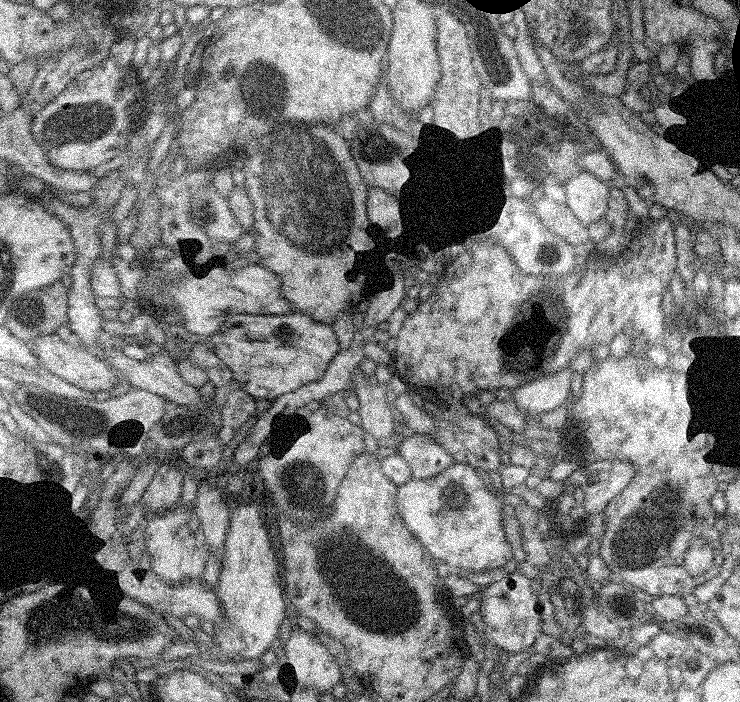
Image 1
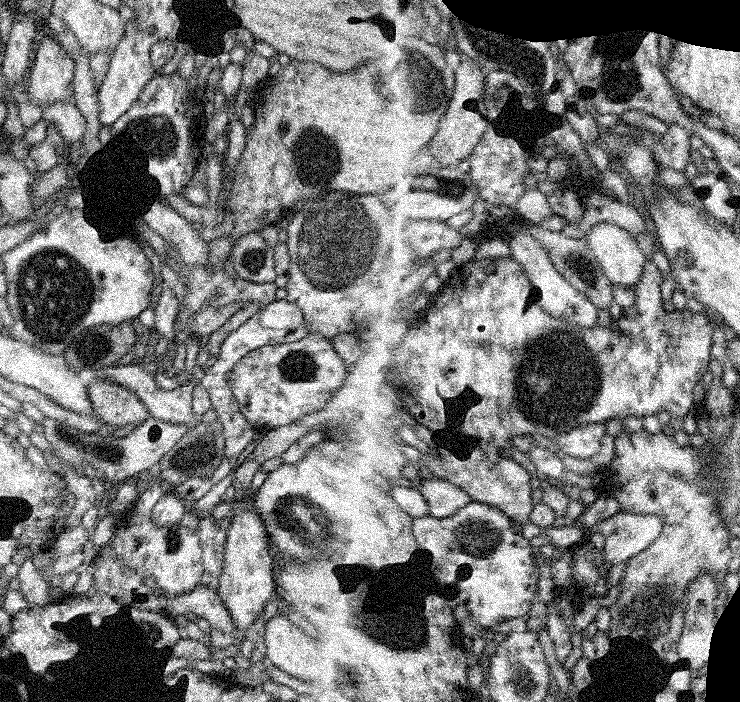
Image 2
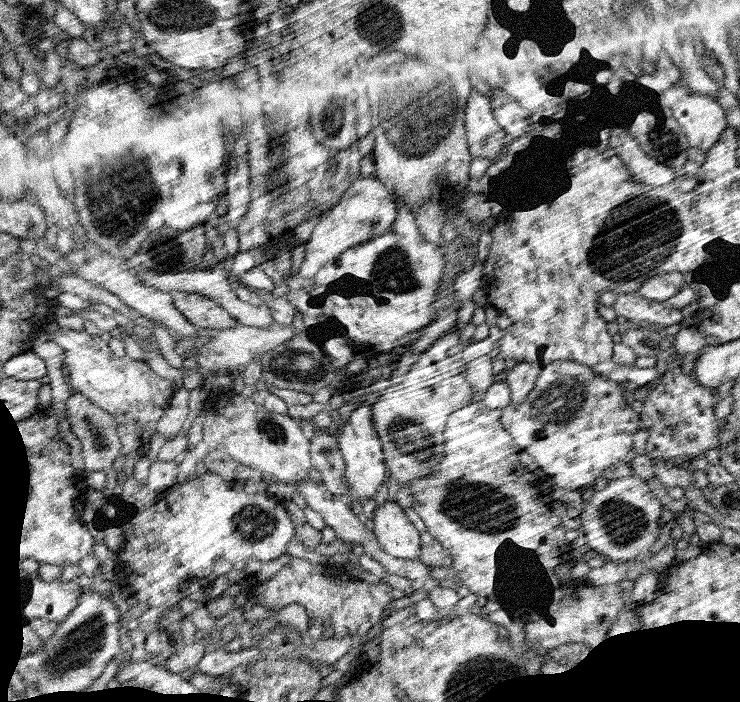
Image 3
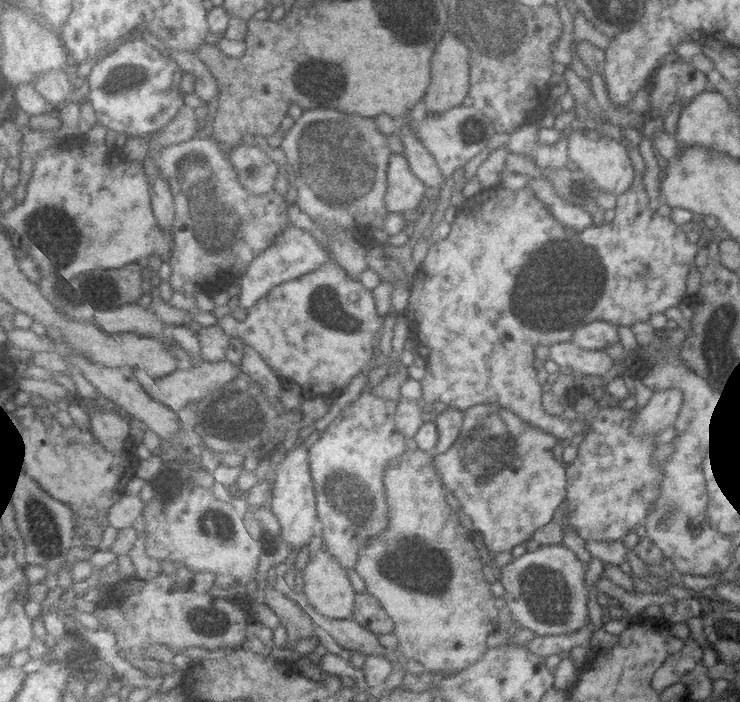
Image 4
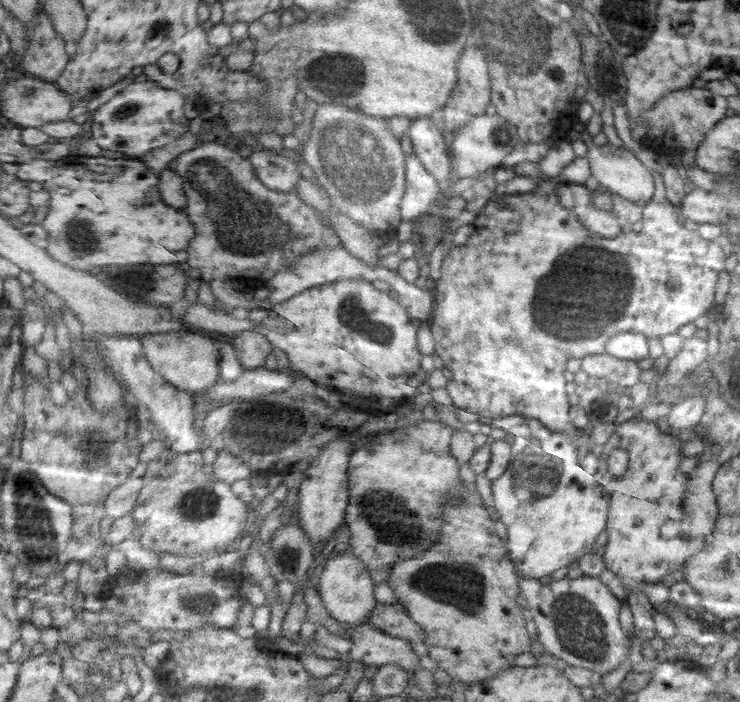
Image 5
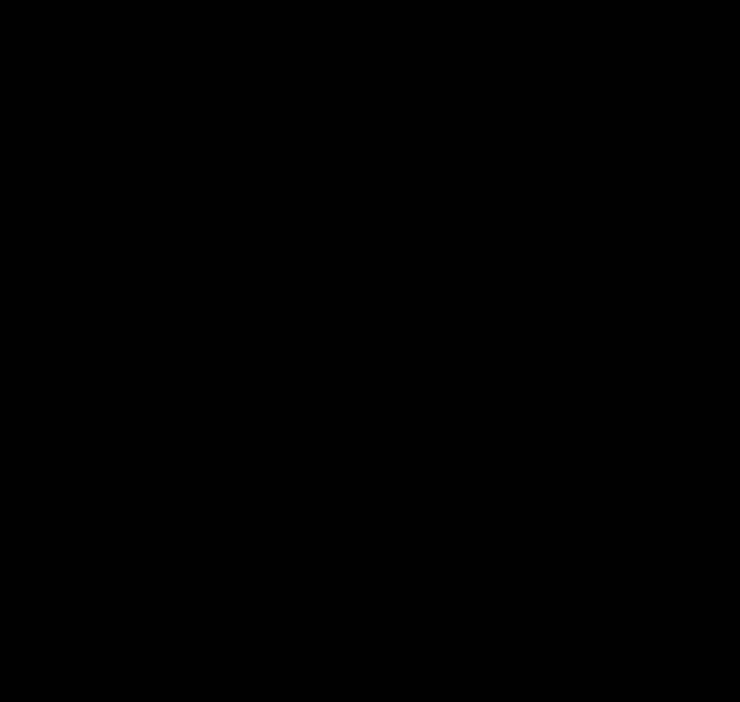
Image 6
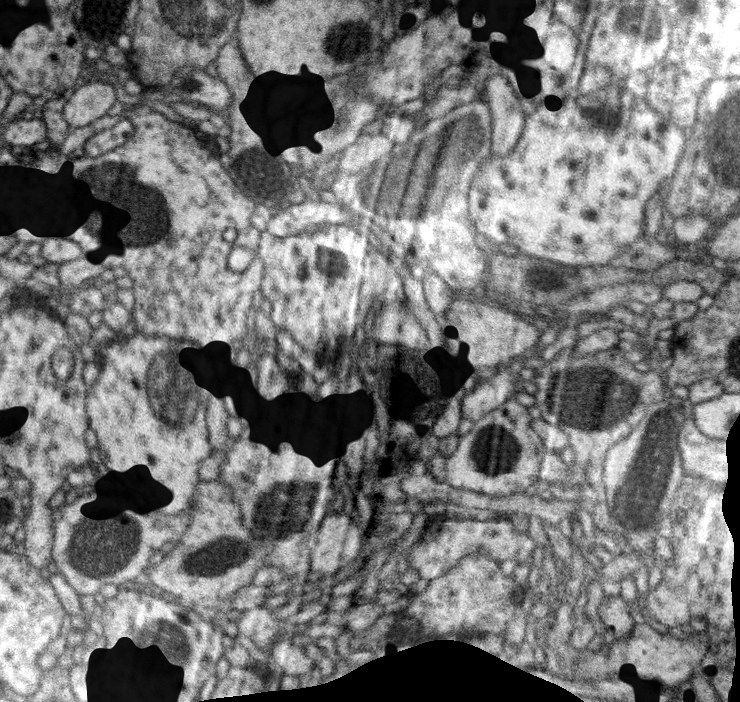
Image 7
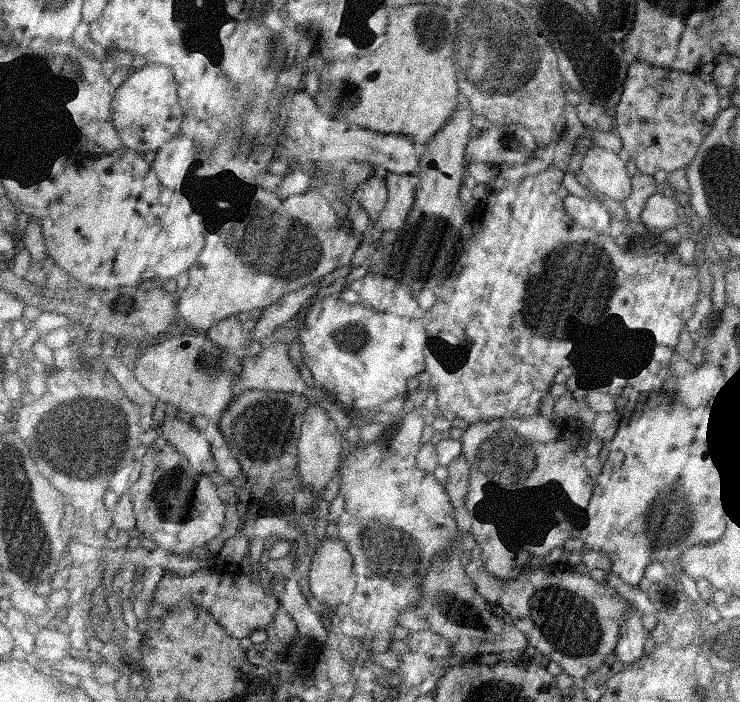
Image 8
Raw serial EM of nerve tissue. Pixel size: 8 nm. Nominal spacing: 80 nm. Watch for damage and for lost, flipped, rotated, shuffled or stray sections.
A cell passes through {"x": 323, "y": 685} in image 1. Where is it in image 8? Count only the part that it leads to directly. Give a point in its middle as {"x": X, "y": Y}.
{"x": 333, "y": 580}

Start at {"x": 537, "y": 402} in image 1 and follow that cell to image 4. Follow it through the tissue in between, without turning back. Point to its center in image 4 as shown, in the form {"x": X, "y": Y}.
{"x": 596, "y": 336}

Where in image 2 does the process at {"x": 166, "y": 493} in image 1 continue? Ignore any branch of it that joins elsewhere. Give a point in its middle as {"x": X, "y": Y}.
{"x": 168, "y": 509}

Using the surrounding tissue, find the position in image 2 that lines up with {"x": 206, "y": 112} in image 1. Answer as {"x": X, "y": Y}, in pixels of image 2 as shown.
{"x": 260, "y": 166}

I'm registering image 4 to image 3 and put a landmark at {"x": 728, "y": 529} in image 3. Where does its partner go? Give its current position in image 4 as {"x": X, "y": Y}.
{"x": 650, "y": 602}

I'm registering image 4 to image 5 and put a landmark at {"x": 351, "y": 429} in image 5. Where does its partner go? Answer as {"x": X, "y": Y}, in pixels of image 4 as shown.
{"x": 310, "y": 415}

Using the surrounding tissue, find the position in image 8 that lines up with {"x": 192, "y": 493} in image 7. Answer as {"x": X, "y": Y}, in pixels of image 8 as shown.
{"x": 477, "y": 544}

